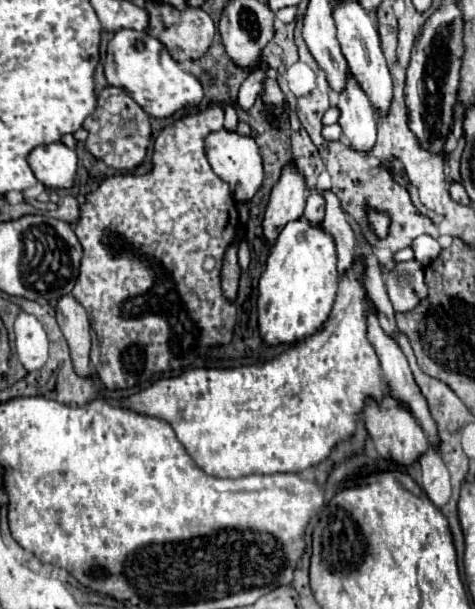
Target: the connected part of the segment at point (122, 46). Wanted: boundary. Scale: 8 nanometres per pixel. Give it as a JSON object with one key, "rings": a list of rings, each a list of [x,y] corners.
{"rings":[[[119,29],[109,41],[105,77],[109,85],[127,91],[137,105],[141,105],[149,115],[157,119],[171,117],[173,113],[199,105],[203,101],[201,81],[183,71],[181,65],[167,53],[165,45],[161,45],[155,37],[133,29]]]}

